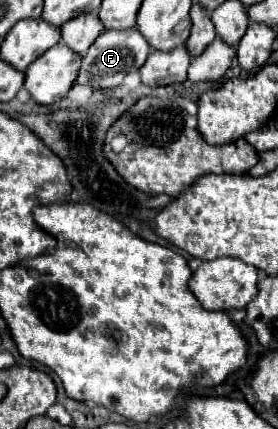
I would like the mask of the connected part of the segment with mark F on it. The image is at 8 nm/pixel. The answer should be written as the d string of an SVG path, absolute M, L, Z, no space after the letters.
M132 27L126 31L104 31L94 45L88 49L86 57L82 59L82 69L78 75L78 83L88 83L94 89L112 89L122 83L122 79L144 65L146 57L150 55L150 45L142 37L142 33Z

